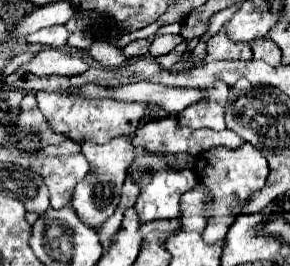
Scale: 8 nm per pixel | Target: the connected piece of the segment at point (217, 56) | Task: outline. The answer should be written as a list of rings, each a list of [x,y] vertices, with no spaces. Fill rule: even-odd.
[[[218,31],[214,37],[208,39],[206,43],[206,55],[202,57],[202,61],[198,65],[206,65],[212,61],[250,61],[252,59],[252,51],[248,43],[230,43],[230,39],[226,37],[226,31]]]

